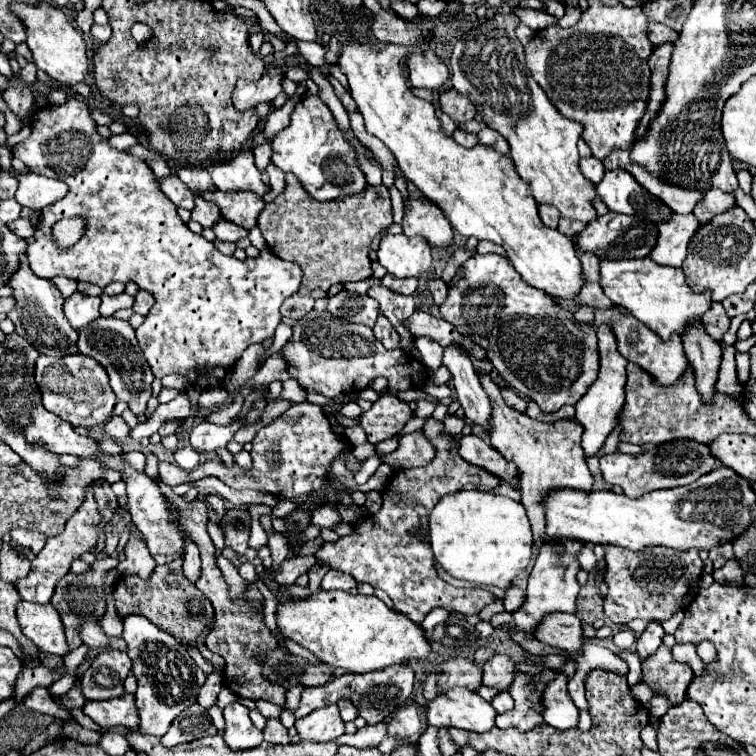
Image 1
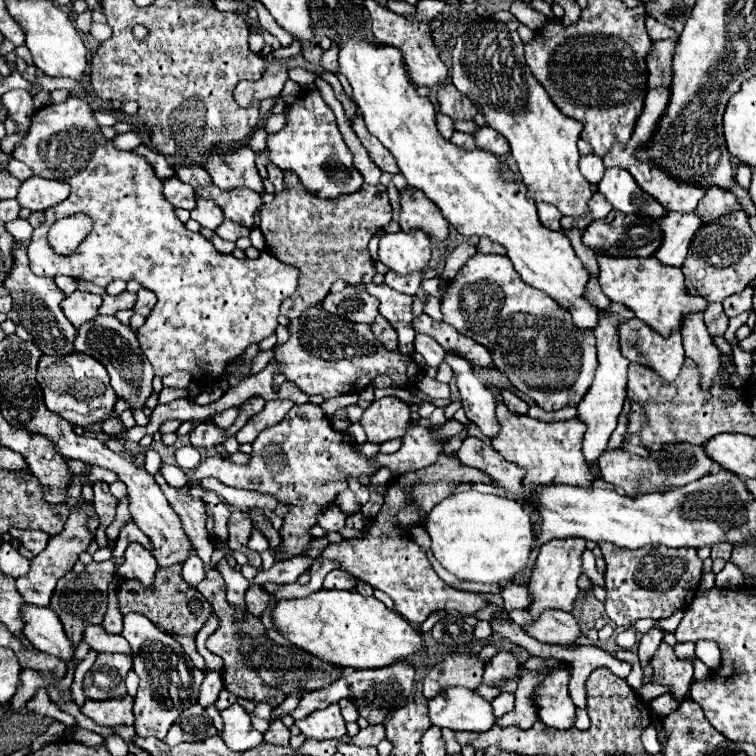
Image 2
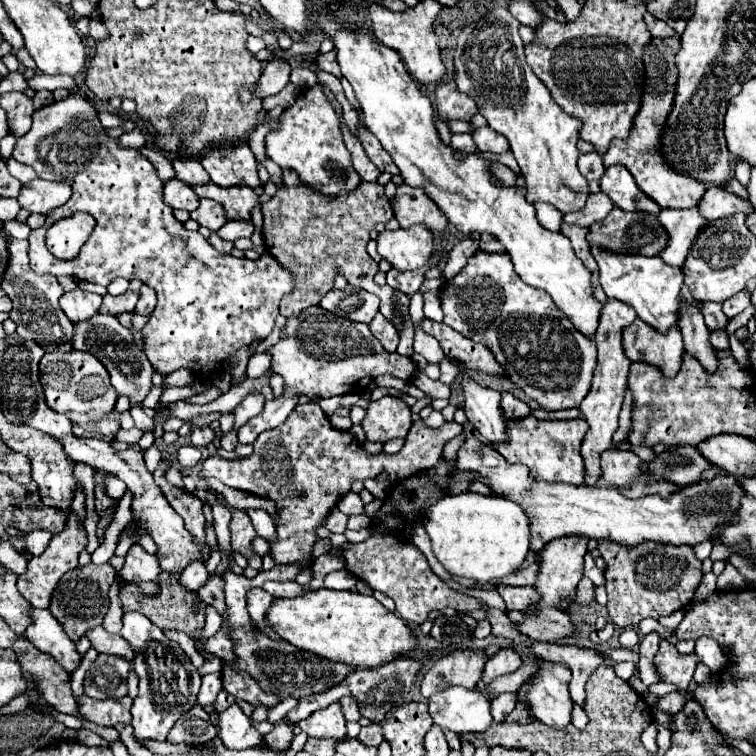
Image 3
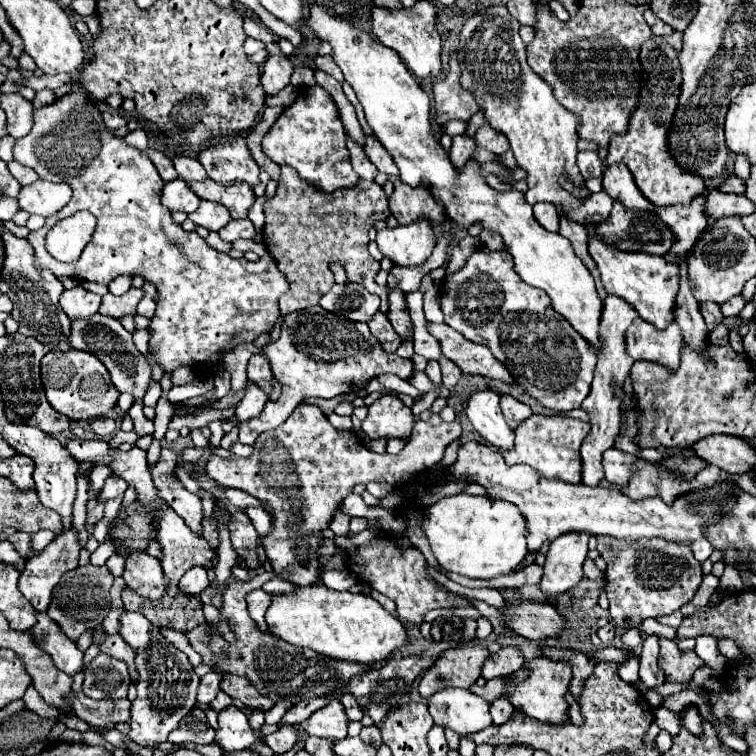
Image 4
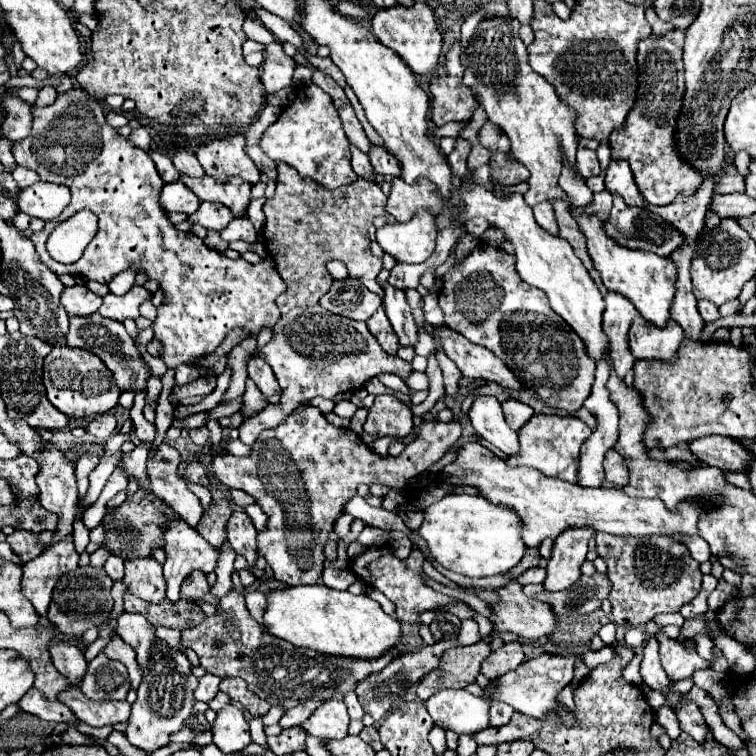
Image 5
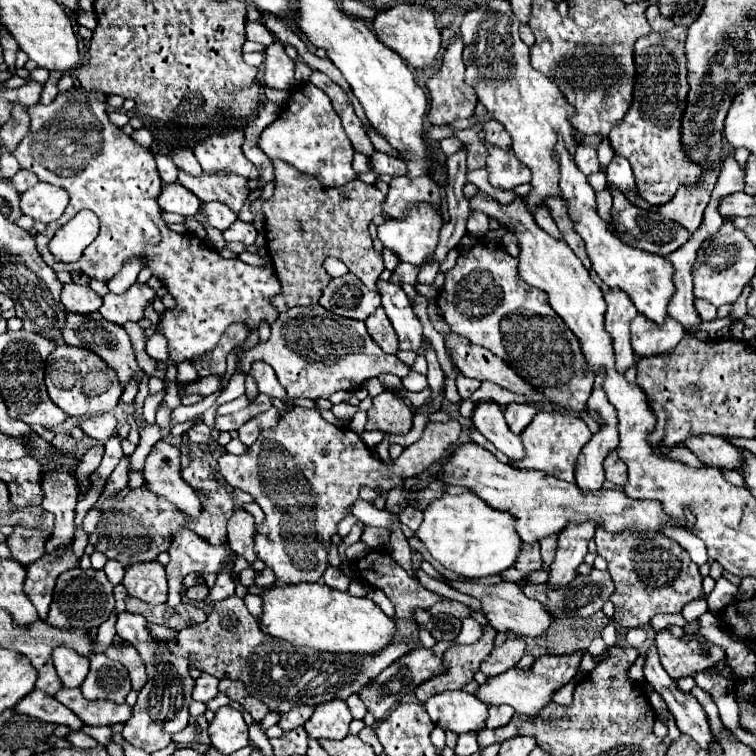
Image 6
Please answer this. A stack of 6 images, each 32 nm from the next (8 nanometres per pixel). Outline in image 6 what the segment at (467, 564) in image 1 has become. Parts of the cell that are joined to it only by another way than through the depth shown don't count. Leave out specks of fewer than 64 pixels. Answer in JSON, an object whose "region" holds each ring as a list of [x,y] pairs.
{"region":[[[464,492],[460,496],[444,494],[442,498],[436,498],[428,504],[416,536],[444,568],[466,578],[484,578],[502,574],[516,564],[522,552],[522,540],[514,522],[516,518],[512,514],[488,508],[488,504],[472,492]]]}

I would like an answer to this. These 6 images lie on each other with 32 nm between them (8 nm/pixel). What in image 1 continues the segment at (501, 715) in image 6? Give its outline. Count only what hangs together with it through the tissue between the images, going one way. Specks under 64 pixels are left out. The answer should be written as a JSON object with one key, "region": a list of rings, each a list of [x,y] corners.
{"region":[[[500,692],[500,694],[496,694],[496,696],[490,700],[490,704],[494,706],[494,710],[496,710],[498,714],[504,714],[504,712],[512,710],[514,700],[512,700],[512,698],[510,698],[506,692]]]}

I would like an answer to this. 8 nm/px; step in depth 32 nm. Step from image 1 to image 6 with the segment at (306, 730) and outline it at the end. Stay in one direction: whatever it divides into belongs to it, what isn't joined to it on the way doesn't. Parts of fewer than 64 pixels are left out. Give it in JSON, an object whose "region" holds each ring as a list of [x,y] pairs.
{"region":[[[330,700],[324,704],[318,704],[314,714],[306,720],[304,730],[312,738],[332,738],[342,740],[348,734],[348,724],[352,722],[352,716],[348,712],[348,706],[344,700]]]}

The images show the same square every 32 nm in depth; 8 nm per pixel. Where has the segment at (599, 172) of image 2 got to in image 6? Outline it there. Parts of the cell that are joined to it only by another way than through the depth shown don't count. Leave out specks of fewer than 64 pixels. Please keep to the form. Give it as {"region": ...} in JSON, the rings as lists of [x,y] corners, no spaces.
{"region":[[[580,146],[580,148],[576,150],[574,162],[576,162],[578,170],[580,170],[582,174],[586,174],[586,176],[600,172],[600,164],[598,164],[598,158],[596,158],[596,150],[594,150],[594,148],[588,148],[588,146]]]}

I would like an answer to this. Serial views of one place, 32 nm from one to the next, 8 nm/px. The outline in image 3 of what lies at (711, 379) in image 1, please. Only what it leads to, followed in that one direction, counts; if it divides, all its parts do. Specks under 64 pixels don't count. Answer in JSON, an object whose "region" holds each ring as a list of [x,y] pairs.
{"region":[[[688,308],[688,312],[680,316],[678,328],[684,336],[684,350],[702,364],[708,376],[712,376],[712,372],[716,372],[718,368],[718,356],[716,356],[716,348],[710,344],[710,332],[704,324],[702,312]]]}

